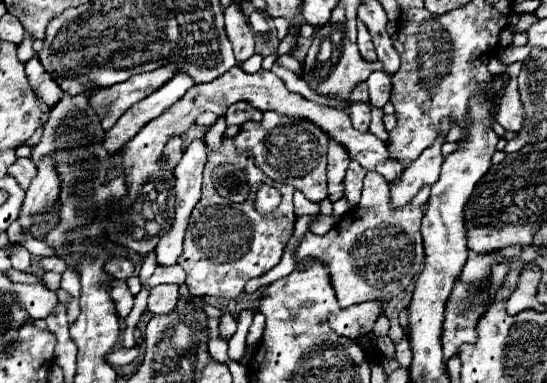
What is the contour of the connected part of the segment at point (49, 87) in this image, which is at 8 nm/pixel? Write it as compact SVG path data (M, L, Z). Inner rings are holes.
M34 56L34 58L30 58L30 60L26 62L26 76L28 76L28 80L30 80L32 90L34 90L38 96L42 96L48 106L54 106L54 104L60 100L62 90L60 90L60 86L52 80L52 76L48 76L48 72L44 72L44 68L42 68L38 56Z

